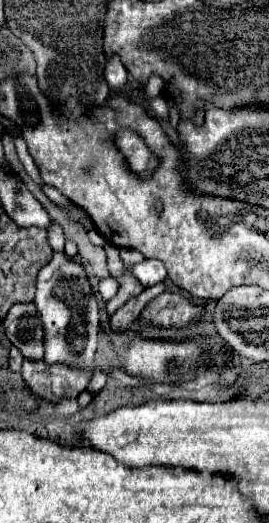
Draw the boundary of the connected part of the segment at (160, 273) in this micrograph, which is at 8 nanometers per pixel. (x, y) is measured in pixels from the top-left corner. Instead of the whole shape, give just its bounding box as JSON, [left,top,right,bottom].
[127,259,167,287]

